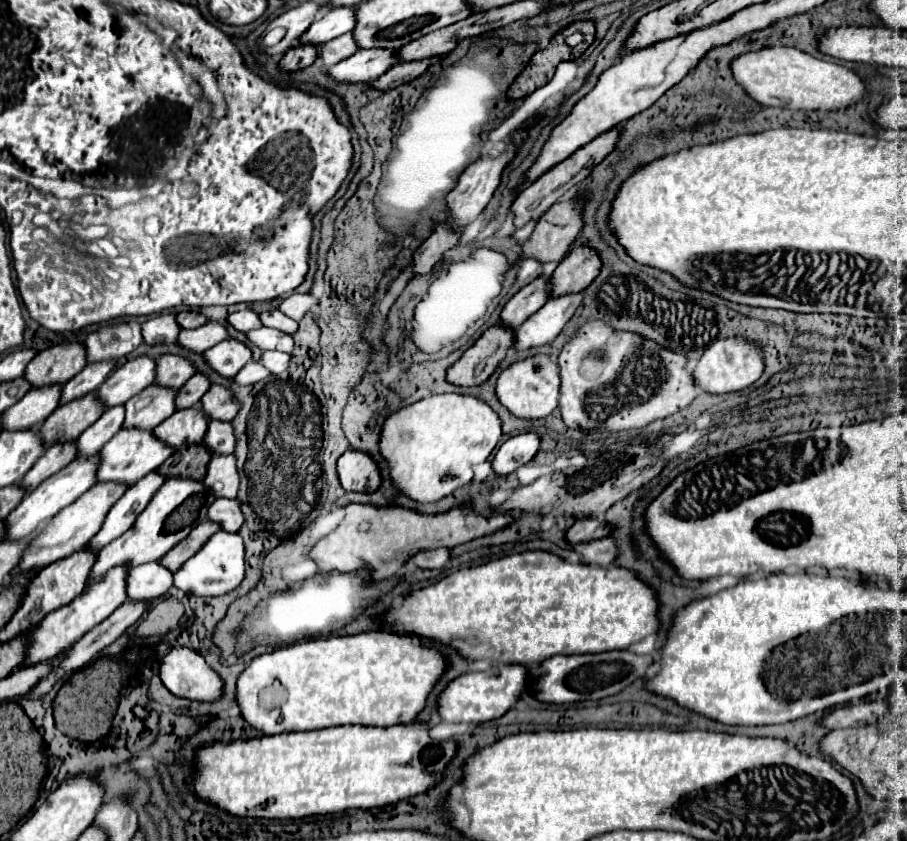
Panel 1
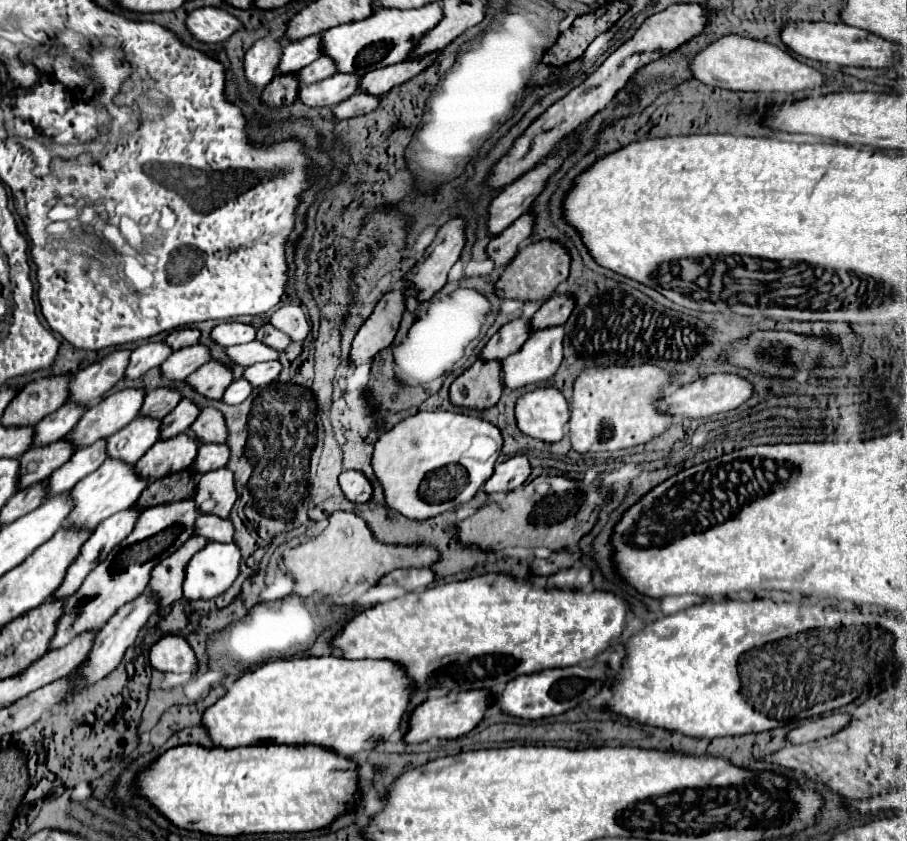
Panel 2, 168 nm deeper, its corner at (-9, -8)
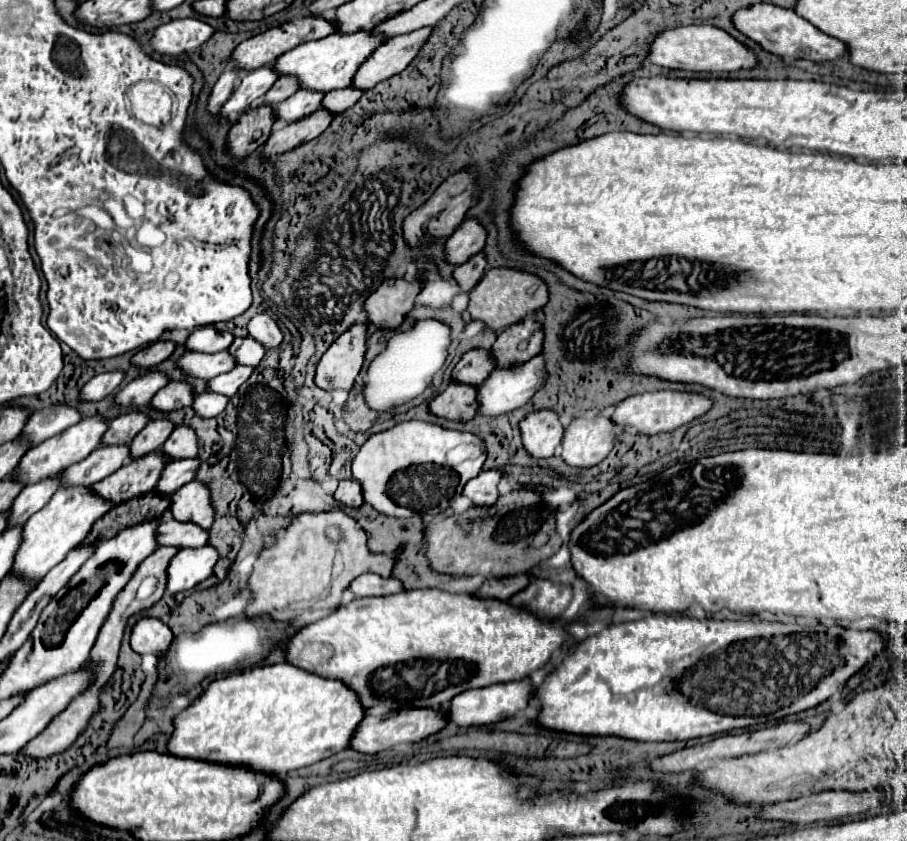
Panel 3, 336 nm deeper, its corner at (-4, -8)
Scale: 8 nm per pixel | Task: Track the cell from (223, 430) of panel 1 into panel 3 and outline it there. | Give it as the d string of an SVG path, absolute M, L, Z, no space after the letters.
M188 458L188 460L172 460L166 468L164 474L156 486L156 490L164 490L166 494L174 494L180 486L192 482L198 474L200 460L198 458Z

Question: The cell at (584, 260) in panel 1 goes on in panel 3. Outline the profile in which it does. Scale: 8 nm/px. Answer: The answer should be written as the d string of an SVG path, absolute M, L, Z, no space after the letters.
M526 318L518 324L508 326L494 346L490 348L498 366L512 366L518 362L526 362L528 358L542 352L544 330L542 324L534 318Z

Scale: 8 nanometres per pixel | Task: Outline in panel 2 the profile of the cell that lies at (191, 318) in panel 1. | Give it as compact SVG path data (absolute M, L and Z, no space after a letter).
M183 328L183 330L175 330L175 332L171 332L169 336L167 336L167 344L169 344L169 348L175 352L175 350L181 350L181 348L185 348L185 346L193 346L193 344L197 344L197 340L199 340L199 330L191 330L191 328Z

